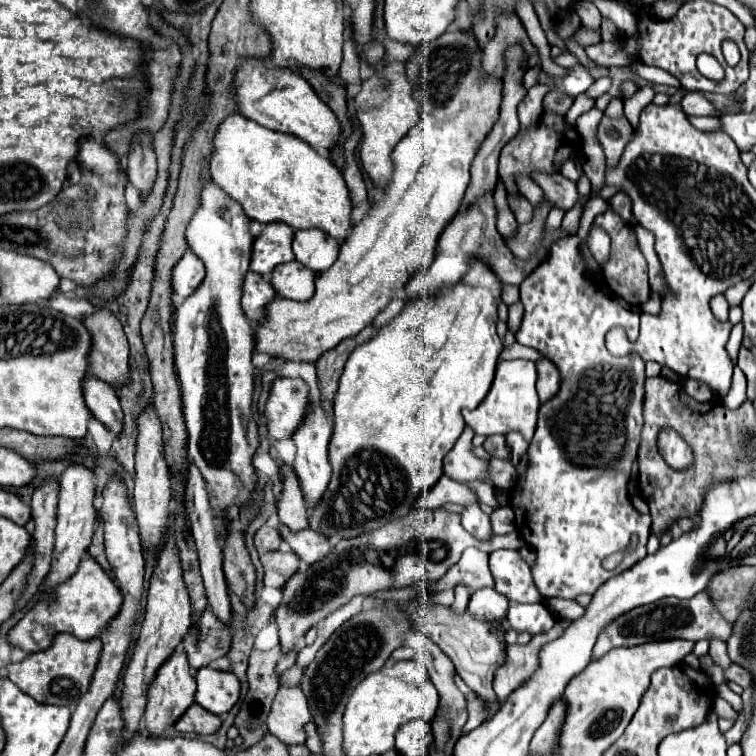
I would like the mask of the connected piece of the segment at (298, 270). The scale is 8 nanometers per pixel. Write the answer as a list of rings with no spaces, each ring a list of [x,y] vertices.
[[[296,260],[276,266],[270,282],[276,288],[278,296],[288,300],[306,302],[314,296],[314,272]]]

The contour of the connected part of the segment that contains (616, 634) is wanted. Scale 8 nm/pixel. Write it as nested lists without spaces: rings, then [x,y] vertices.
[[[706,590],[696,594],[696,598],[690,598],[688,602],[680,602],[678,598],[664,598],[660,602],[654,602],[652,606],[642,606],[636,610],[630,610],[628,614],[620,616],[608,630],[604,630],[594,646],[592,658],[602,658],[612,648],[620,646],[638,646],[654,640],[668,640],[668,638],[686,638],[686,640],[702,640],[702,638],[718,638],[728,640],[732,634],[732,626],[720,618],[720,612],[714,610],[712,600]]]

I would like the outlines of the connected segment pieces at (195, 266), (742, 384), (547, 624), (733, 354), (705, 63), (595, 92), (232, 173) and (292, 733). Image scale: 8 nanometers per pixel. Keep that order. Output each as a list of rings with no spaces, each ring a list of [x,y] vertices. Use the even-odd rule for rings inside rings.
[[[188,250],[182,260],[174,266],[172,272],[172,288],[174,288],[174,302],[180,304],[184,302],[204,280],[204,262],[192,252]]]
[[[734,368],[734,374],[732,374],[732,386],[730,390],[724,394],[724,404],[728,408],[738,408],[744,400],[746,400],[746,378],[744,378],[744,372],[740,368]]]
[[[542,602],[540,604],[510,604],[506,620],[510,628],[514,628],[516,632],[530,632],[530,634],[548,632],[556,624],[554,614]]]
[[[739,322],[738,324],[733,326],[728,342],[726,344],[726,350],[734,364],[737,363],[738,352],[741,346],[742,338],[743,325],[741,322]]]
[[[700,54],[700,56],[698,56],[698,70],[700,70],[706,78],[712,78],[712,80],[722,80],[722,78],[724,78],[722,66],[716,62],[714,56],[708,56],[708,54]]]
[[[600,78],[600,80],[596,80],[596,82],[588,88],[588,96],[590,96],[592,100],[596,100],[596,98],[602,96],[604,92],[608,92],[610,86],[612,86],[612,78]]]
[[[232,114],[232,118],[224,120],[224,126],[214,136],[216,154],[212,156],[212,180],[234,200],[242,206],[244,214],[250,220],[258,220],[260,224],[270,222],[284,222],[294,230],[318,228],[330,234],[336,240],[344,240],[352,228],[352,198],[350,190],[344,182],[342,172],[332,166],[332,162],[312,150],[300,138],[292,138],[274,130],[268,130],[256,122],[250,122],[242,114]]]
[[[280,686],[268,714],[268,732],[282,740],[286,746],[306,744],[304,726],[312,720],[308,698],[300,686]]]

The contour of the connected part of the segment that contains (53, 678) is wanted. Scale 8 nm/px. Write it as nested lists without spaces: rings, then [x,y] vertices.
[[[58,634],[54,638],[54,646],[44,652],[30,654],[22,662],[10,662],[6,666],[8,678],[26,694],[30,694],[40,704],[58,704],[58,706],[72,706],[78,704],[82,694],[88,692],[92,682],[92,674],[96,670],[100,658],[102,642],[100,638],[82,642],[70,634]]]

